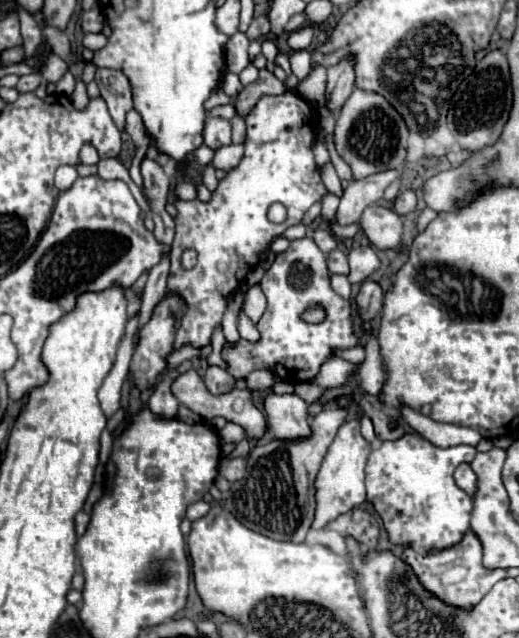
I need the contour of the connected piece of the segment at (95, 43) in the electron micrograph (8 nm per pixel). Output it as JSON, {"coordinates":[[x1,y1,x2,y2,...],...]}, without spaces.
{"coordinates":[[87,34,85,40,83,40,83,46,89,48,89,50,101,50,103,46,107,44,107,38,103,34]]}

